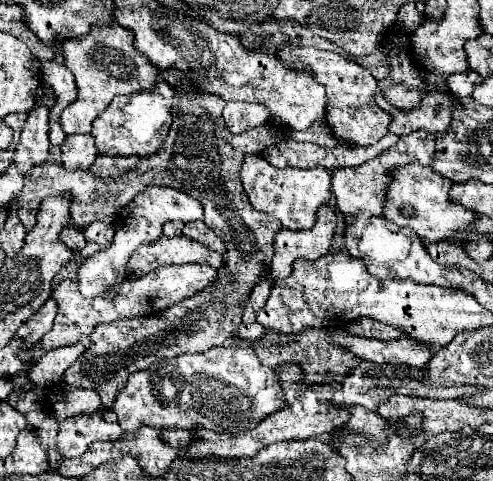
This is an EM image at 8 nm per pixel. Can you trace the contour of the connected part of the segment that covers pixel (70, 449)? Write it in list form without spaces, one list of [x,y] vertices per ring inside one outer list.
[[[105,408],[97,416],[75,416],[73,420],[63,420],[57,434],[57,452],[65,458],[81,456],[89,444],[97,440],[117,440],[123,430],[117,422],[115,412]]]

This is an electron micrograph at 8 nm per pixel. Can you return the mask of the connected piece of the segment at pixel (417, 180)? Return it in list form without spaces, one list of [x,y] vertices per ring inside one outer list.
[[[407,164],[397,166],[391,172],[393,182],[385,194],[385,208],[383,214],[387,220],[393,220],[397,226],[407,226],[419,234],[419,238],[429,244],[437,240],[445,240],[453,236],[453,232],[467,232],[471,220],[475,218],[473,212],[461,208],[461,204],[449,204],[449,188],[453,182],[445,180],[445,176],[425,168],[421,164]]]

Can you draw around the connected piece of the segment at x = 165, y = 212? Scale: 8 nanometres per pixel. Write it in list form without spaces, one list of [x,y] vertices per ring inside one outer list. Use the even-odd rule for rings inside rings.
[[[149,186],[143,192],[139,192],[129,204],[127,208],[123,208],[113,226],[115,226],[115,238],[111,242],[111,246],[103,252],[97,252],[93,256],[89,256],[83,266],[79,268],[77,274],[77,282],[79,282],[79,290],[83,296],[93,298],[93,296],[113,296],[113,284],[119,284],[121,280],[125,280],[125,264],[131,256],[131,252],[135,248],[139,248],[141,244],[149,244],[153,240],[157,240],[163,234],[163,224],[169,220],[183,220],[183,222],[195,222],[195,220],[203,220],[204,211],[201,203],[188,194],[183,194],[175,188],[167,188],[167,186]]]

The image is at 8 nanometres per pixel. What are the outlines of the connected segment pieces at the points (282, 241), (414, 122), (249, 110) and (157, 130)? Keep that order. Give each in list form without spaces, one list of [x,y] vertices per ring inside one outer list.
[[[323,204],[317,212],[315,226],[307,230],[282,228],[273,240],[275,256],[271,260],[271,276],[287,278],[291,274],[291,264],[299,258],[319,260],[325,256],[333,244],[333,234],[337,226],[335,212]]]
[[[441,92],[429,94],[423,100],[423,104],[419,104],[419,108],[415,108],[407,114],[405,112],[391,114],[393,120],[389,124],[389,132],[397,134],[397,132],[424,130],[433,134],[445,133],[451,124],[453,104],[455,104],[455,100]]]
[[[227,102],[223,110],[223,118],[227,128],[233,134],[241,134],[245,130],[263,126],[269,120],[269,112],[263,104],[241,104],[241,102]]]
[[[159,80],[153,90],[133,92],[127,96],[115,96],[109,108],[93,120],[91,136],[95,138],[95,146],[99,154],[105,156],[151,156],[155,154],[171,126],[171,104],[173,90],[165,80]]]

